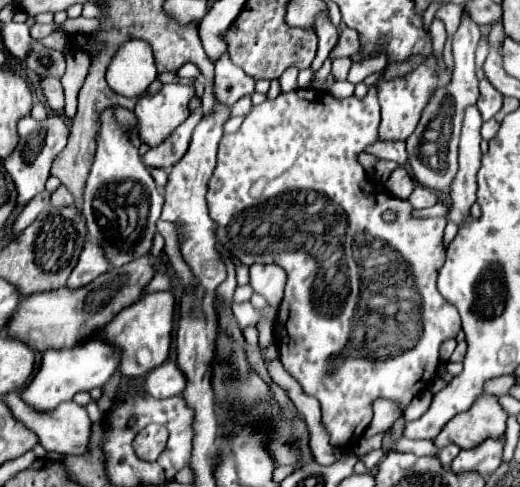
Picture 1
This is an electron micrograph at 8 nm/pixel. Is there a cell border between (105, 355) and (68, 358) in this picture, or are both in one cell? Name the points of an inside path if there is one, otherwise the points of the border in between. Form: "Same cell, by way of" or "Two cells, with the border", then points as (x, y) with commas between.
Same cell, by way of (86, 366)

